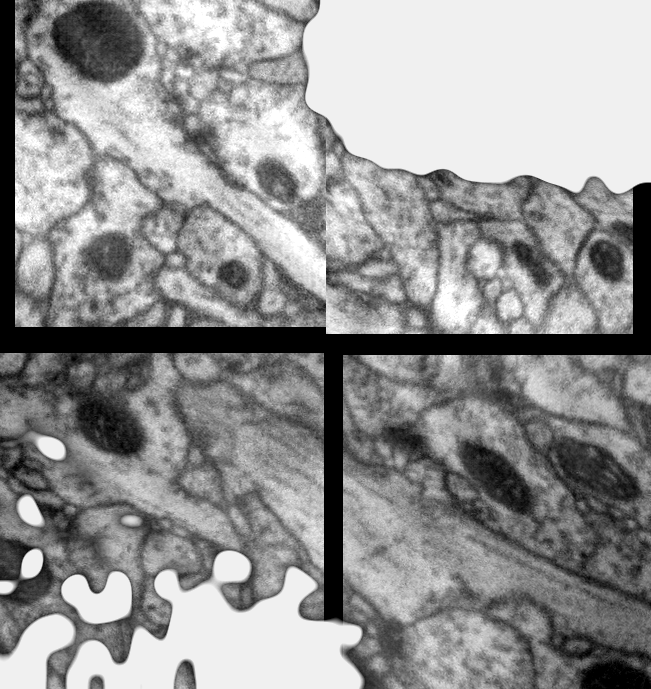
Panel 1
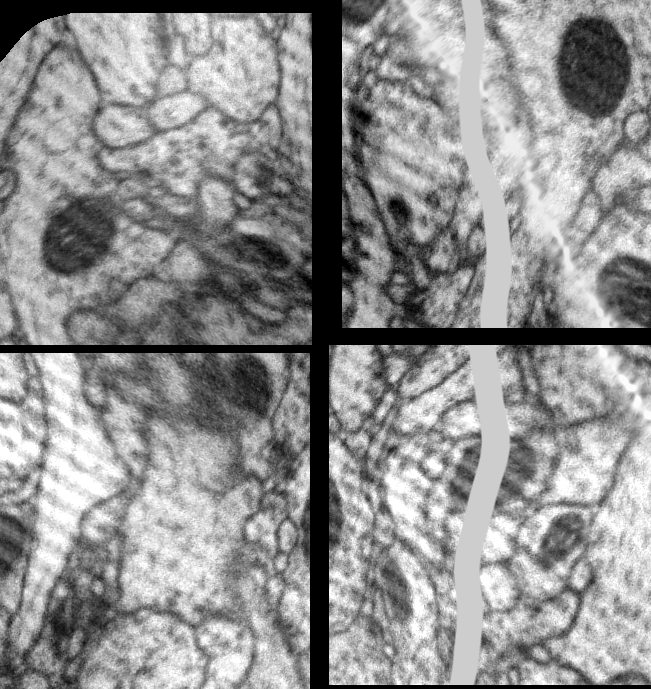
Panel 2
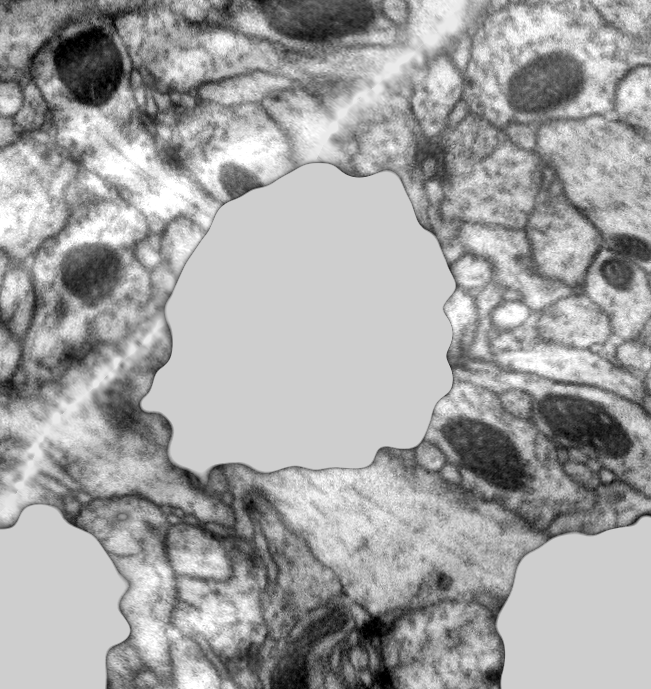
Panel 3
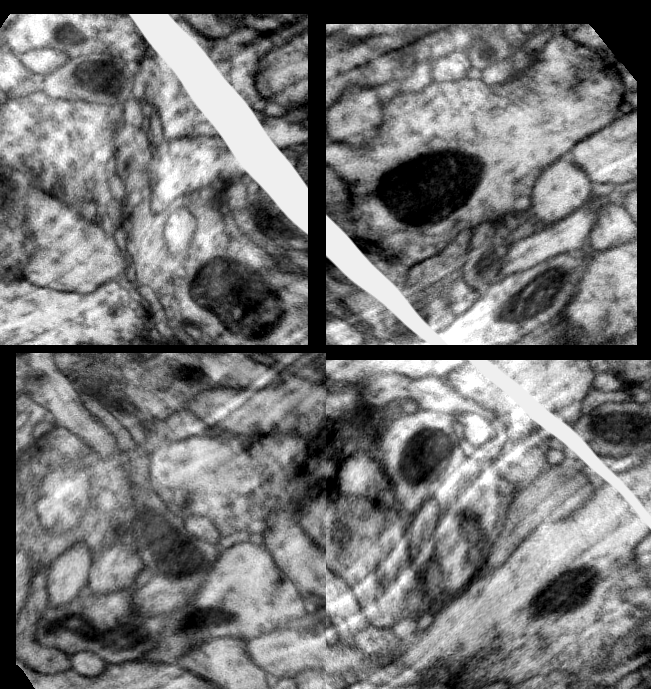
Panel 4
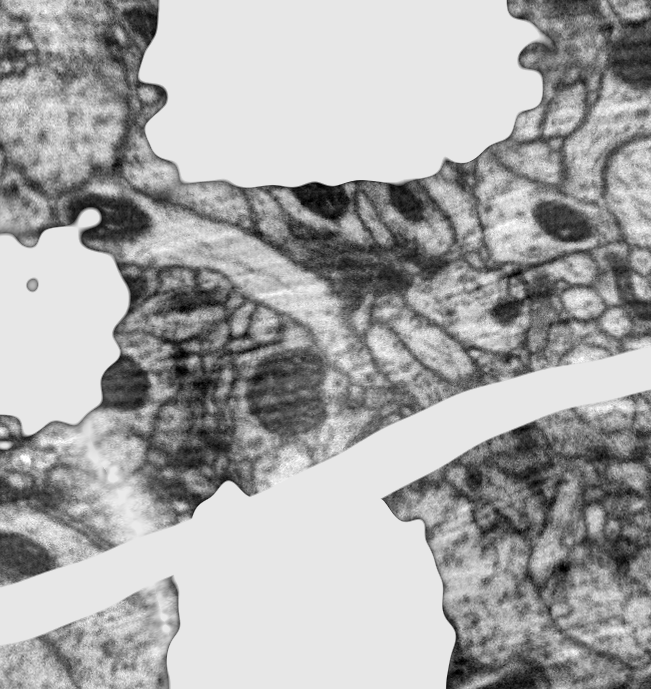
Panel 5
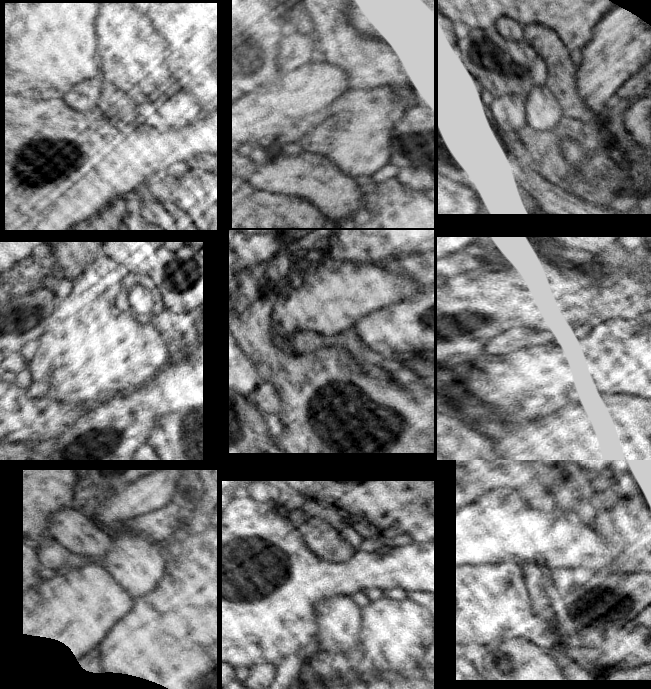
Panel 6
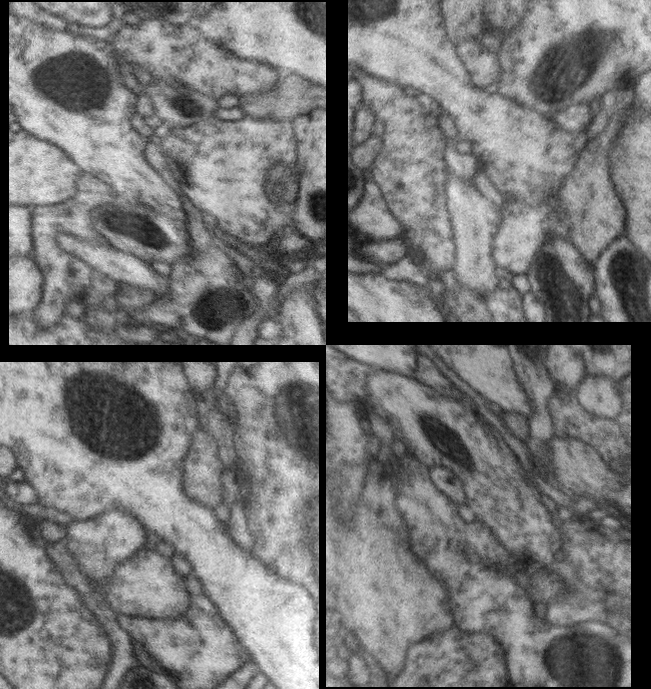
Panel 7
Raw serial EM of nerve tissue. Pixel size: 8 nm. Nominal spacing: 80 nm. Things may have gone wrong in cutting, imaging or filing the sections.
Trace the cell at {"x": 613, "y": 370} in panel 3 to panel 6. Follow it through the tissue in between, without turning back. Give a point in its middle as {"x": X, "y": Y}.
{"x": 395, "y": 222}

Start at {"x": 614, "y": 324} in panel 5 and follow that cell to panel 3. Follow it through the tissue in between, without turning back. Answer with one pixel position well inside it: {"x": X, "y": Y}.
{"x": 634, "y": 354}

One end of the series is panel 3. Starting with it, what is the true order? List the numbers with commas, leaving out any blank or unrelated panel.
3, 1, 2, 7, 6, 4, 5

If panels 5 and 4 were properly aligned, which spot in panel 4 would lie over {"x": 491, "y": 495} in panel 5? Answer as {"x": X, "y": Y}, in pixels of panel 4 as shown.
{"x": 115, "y": 357}

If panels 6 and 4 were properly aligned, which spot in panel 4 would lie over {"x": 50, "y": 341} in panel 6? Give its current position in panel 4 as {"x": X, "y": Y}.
{"x": 575, "y": 400}

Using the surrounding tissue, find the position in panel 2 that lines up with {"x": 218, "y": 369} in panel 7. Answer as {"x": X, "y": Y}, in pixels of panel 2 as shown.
{"x": 199, "y": 279}

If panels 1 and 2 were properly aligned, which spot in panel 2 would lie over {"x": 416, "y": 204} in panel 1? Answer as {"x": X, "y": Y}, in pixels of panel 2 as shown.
{"x": 518, "y": 316}

